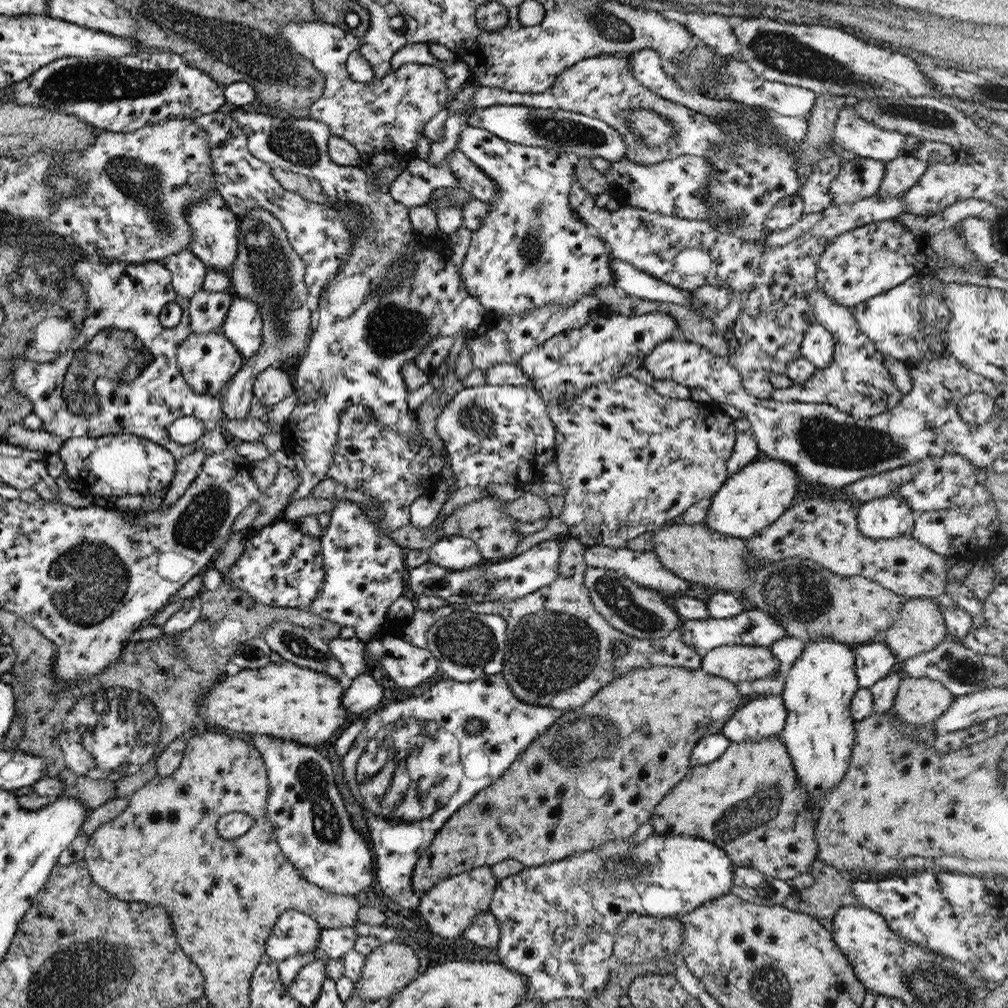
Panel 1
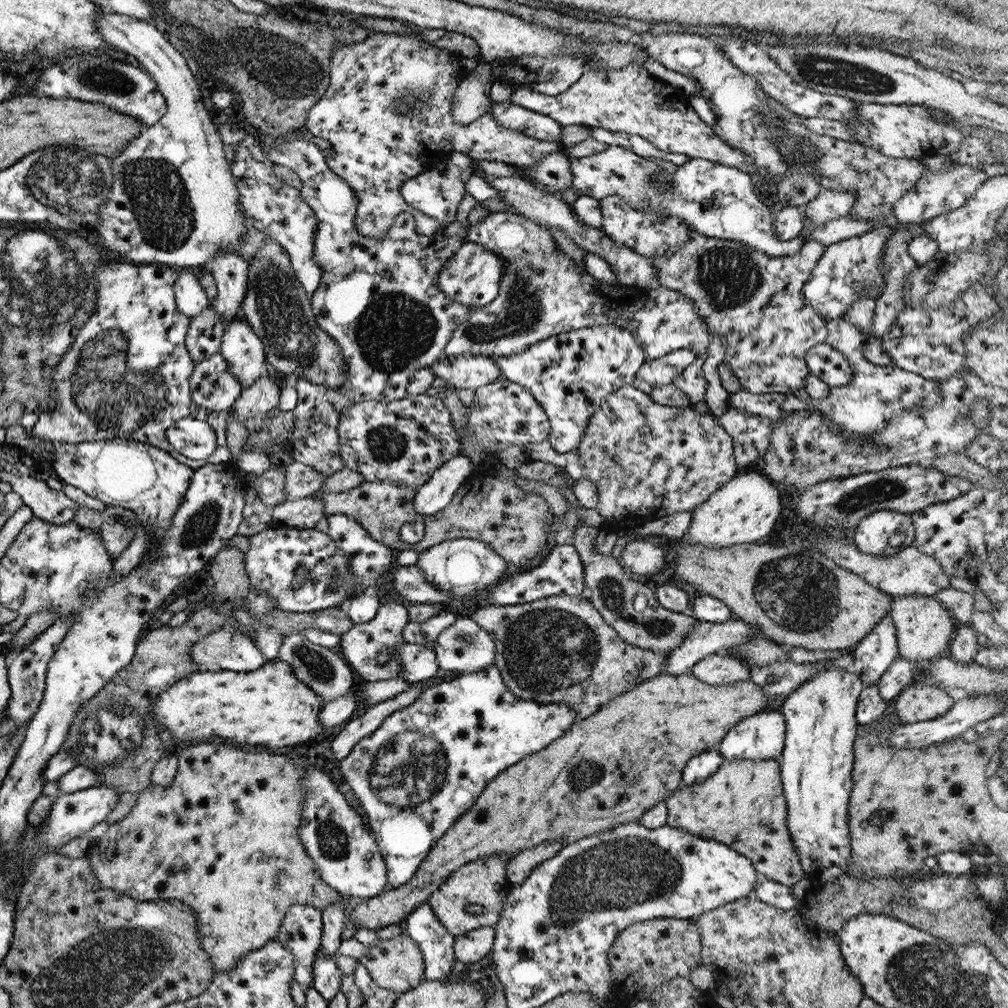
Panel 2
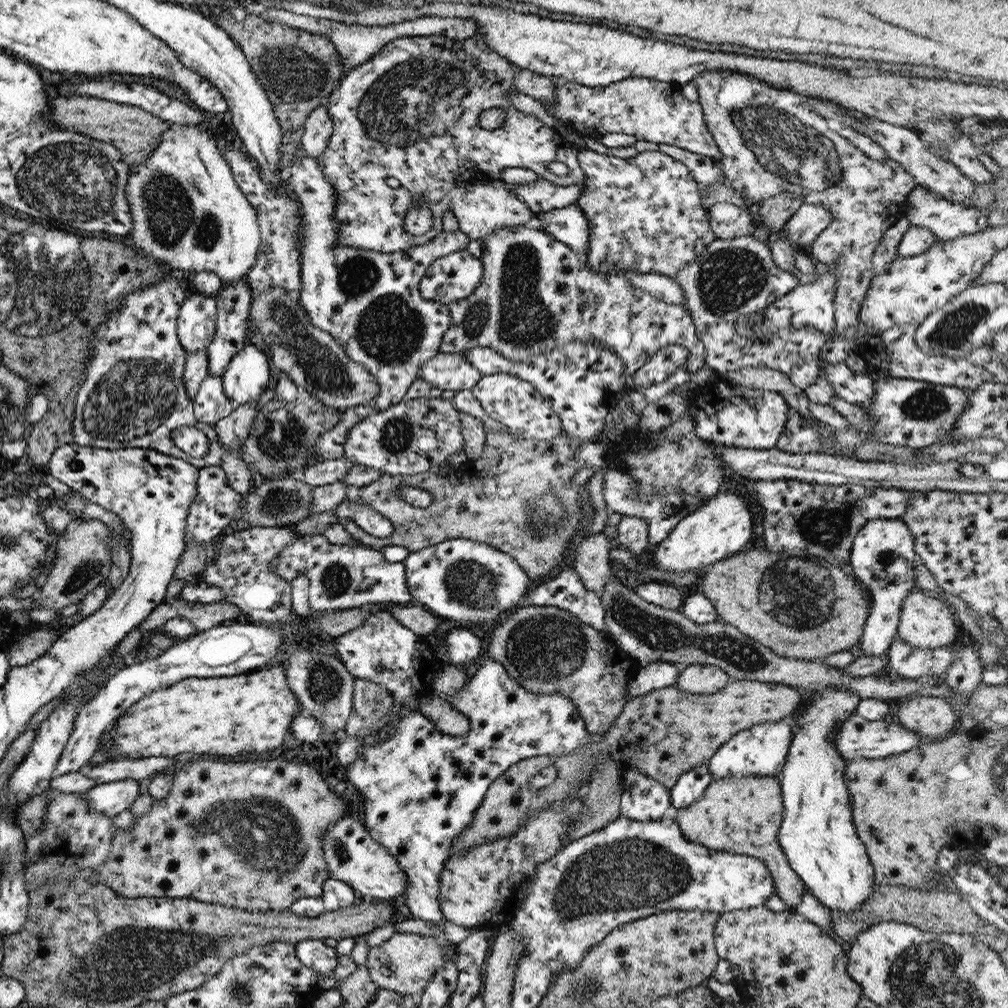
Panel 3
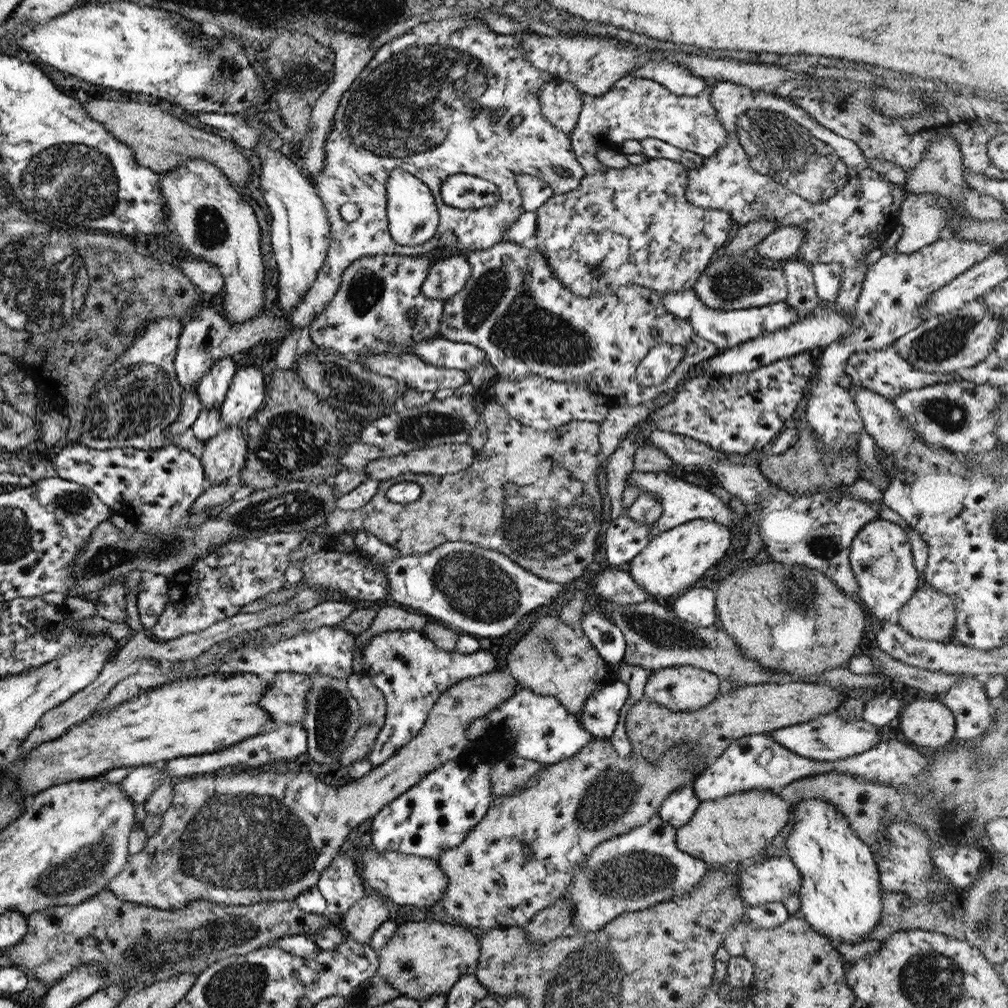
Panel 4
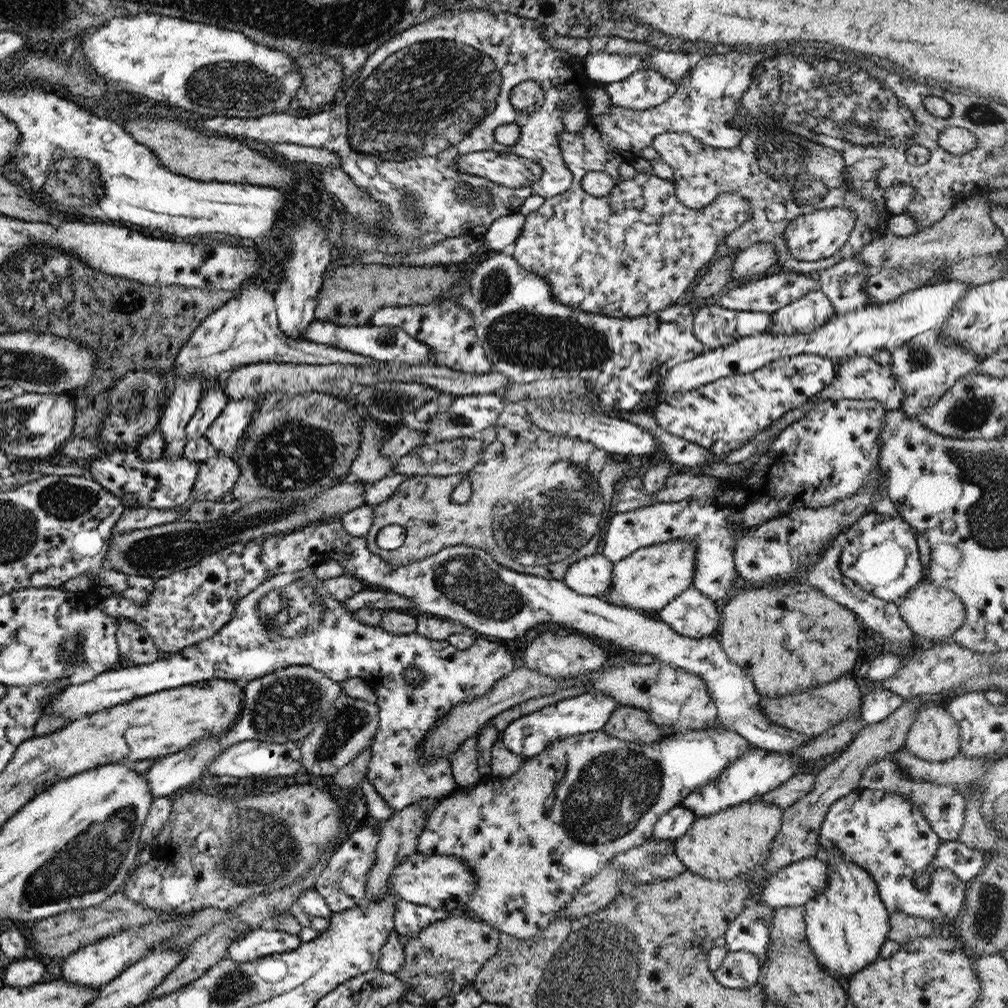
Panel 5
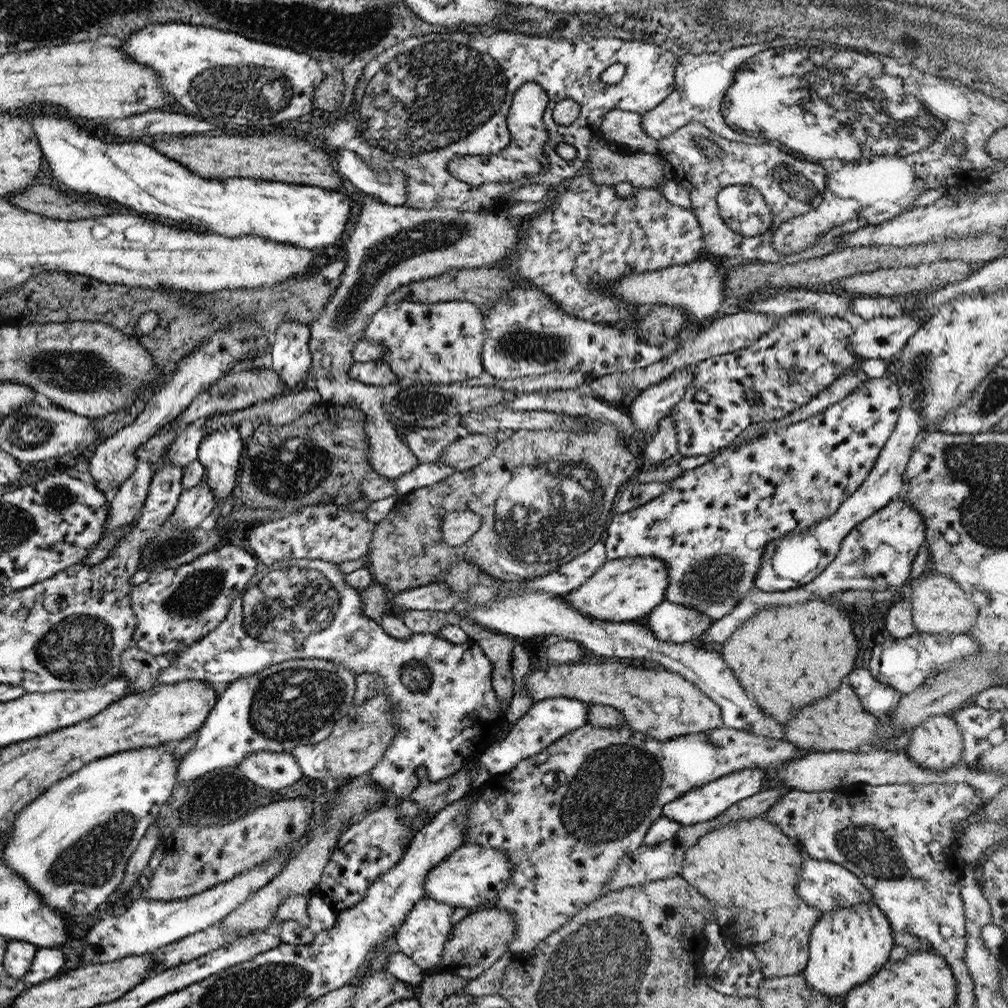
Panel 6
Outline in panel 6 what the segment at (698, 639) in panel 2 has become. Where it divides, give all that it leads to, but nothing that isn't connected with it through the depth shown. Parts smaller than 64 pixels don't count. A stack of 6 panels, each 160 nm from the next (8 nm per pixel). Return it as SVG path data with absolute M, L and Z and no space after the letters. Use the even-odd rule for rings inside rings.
M551 697L535 702L519 720L507 731L507 734L492 745L487 745L478 756L478 762L488 773L499 774L513 769L517 762L536 755L542 748L551 744L560 736L567 735L570 730L579 728L586 722L587 702L575 698Z

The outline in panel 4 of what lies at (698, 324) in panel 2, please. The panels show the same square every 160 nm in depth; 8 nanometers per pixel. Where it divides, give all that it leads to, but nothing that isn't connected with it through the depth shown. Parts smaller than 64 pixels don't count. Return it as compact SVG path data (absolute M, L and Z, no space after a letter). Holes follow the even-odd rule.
M500 241L493 246L486 248L485 250L471 250L464 252L466 261L471 267L471 274L465 281L464 287L456 292L453 296L444 300L442 306L442 315L438 322L437 334L442 339L447 339L458 343L467 343L480 348L488 360L488 364L496 370L496 375L508 378L509 380L515 380L516 378L525 378L526 376L540 376L541 378L548 378L549 380L557 380L559 382L570 383L572 386L575 384L588 384L592 390L597 389L597 394L602 395L604 398L613 397L616 398L616 405L620 406L637 406L638 404L645 404L651 402L655 397L679 388L679 386L685 382L689 376L692 375L691 368L697 363L712 357L719 349L716 345L703 340L700 336L697 336L692 330L691 326L687 324L683 319L677 318L673 313L665 310L664 304L661 302L660 296L649 288L643 288L636 284L627 284L625 286L618 286L614 292L609 294L598 294L597 296L588 296L587 298L581 298L575 296L570 290L559 282L559 279L555 279L553 271L547 267L544 256L536 250L536 248L525 248L520 244L513 244L512 242ZM659 344L677 345L681 346L684 351L684 355L676 367L665 376L665 380L661 381L661 384L655 386L642 387L634 380L634 372L640 360L647 354L647 351Z

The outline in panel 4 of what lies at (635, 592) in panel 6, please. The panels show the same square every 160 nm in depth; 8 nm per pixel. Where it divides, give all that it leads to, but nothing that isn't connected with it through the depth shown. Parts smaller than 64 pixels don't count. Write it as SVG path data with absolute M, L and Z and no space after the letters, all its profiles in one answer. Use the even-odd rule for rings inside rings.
M705 518L678 524L651 539L645 548L630 560L629 576L634 584L653 596L656 601L657 598L673 596L679 590L693 584L703 574L711 572L723 553L731 546L731 538L735 537L727 527Z

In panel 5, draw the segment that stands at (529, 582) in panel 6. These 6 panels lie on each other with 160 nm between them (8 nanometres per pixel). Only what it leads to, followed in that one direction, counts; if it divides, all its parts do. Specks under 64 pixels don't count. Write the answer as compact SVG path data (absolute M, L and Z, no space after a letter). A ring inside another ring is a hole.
M593 553L571 564L561 581L576 593L604 598L612 583L612 562Z

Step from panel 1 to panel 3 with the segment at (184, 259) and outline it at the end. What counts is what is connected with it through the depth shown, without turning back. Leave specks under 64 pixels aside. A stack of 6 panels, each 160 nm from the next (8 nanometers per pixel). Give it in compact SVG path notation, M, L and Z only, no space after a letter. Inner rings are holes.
M187 293L176 318L179 344L186 352L206 350L213 338L216 325L216 300L198 293Z

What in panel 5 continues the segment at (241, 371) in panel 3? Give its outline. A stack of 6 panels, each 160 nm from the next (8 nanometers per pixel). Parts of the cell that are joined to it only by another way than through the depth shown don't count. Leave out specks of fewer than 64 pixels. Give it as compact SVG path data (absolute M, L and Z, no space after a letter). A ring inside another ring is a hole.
M248 398L228 401L203 434L211 451L223 456L233 454L237 440L243 436L252 419L254 404L255 400Z

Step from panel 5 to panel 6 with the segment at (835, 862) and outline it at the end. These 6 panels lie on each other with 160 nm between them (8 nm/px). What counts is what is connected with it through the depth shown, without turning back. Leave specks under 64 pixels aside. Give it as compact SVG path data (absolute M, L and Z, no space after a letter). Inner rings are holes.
M860 902L855 906L822 912L817 924L813 925L808 938L808 960L802 971L805 983L817 993L828 998L846 995L851 989L861 985L876 974L888 962L889 952L893 949L893 930L886 916L872 902Z

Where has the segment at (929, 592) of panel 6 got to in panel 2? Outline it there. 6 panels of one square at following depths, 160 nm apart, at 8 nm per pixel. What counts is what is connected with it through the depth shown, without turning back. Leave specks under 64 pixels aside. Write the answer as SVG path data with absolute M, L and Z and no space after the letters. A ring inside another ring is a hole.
M933 596L895 597L891 604L889 618L895 627L897 654L910 661L927 662L947 651L955 621Z

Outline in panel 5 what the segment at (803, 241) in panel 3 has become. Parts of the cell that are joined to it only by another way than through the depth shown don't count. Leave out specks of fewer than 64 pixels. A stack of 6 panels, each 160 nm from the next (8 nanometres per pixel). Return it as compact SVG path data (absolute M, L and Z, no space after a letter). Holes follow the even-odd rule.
M756 242L737 252L731 270L731 282L742 282L747 277L763 274L777 260L774 246L770 242Z

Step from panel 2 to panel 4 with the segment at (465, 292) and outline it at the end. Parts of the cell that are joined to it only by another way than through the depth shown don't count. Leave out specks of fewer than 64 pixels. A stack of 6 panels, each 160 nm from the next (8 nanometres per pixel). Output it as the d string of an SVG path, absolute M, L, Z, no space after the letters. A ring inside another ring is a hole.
M464 253L443 256L429 266L428 274L420 286L425 298L444 301L464 287L471 267Z

